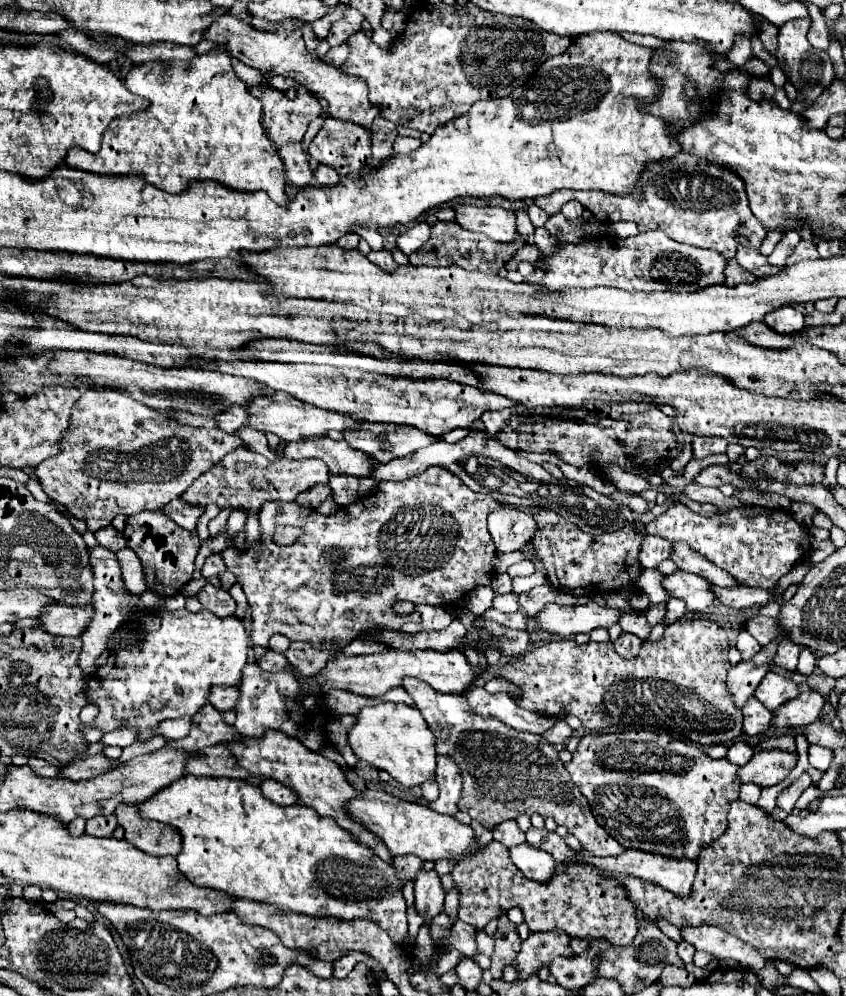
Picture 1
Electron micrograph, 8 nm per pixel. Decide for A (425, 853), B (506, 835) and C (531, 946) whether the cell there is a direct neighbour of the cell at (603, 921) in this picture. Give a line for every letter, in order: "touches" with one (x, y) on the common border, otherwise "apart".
A: touches (470, 853)
B: touches (501, 843)
C: touches (553, 929)

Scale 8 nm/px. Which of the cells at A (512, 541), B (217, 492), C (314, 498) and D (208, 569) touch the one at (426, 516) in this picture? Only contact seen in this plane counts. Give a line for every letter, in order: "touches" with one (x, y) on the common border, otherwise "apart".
A: touches (488, 529)
B: touches (273, 500)
C: touches (303, 506)
D: touches (224, 561)

